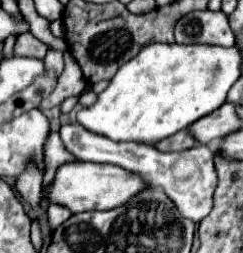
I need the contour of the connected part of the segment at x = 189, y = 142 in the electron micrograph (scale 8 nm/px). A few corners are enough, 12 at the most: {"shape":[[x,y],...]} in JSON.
{"shape":[[189,131],[175,133],[153,145],[161,153],[185,151],[195,141]]}

